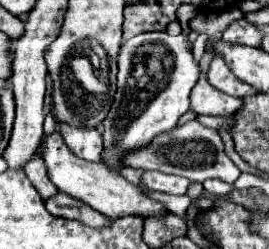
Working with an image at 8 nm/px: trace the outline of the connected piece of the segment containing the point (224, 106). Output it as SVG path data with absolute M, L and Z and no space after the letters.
M222 33L209 37L207 51L199 61L201 77L197 87L193 89L193 97L191 97L191 109L199 115L233 115L237 109L241 109L241 99L217 93L217 89L213 89L207 81L207 71L213 59L213 45L221 38Z

